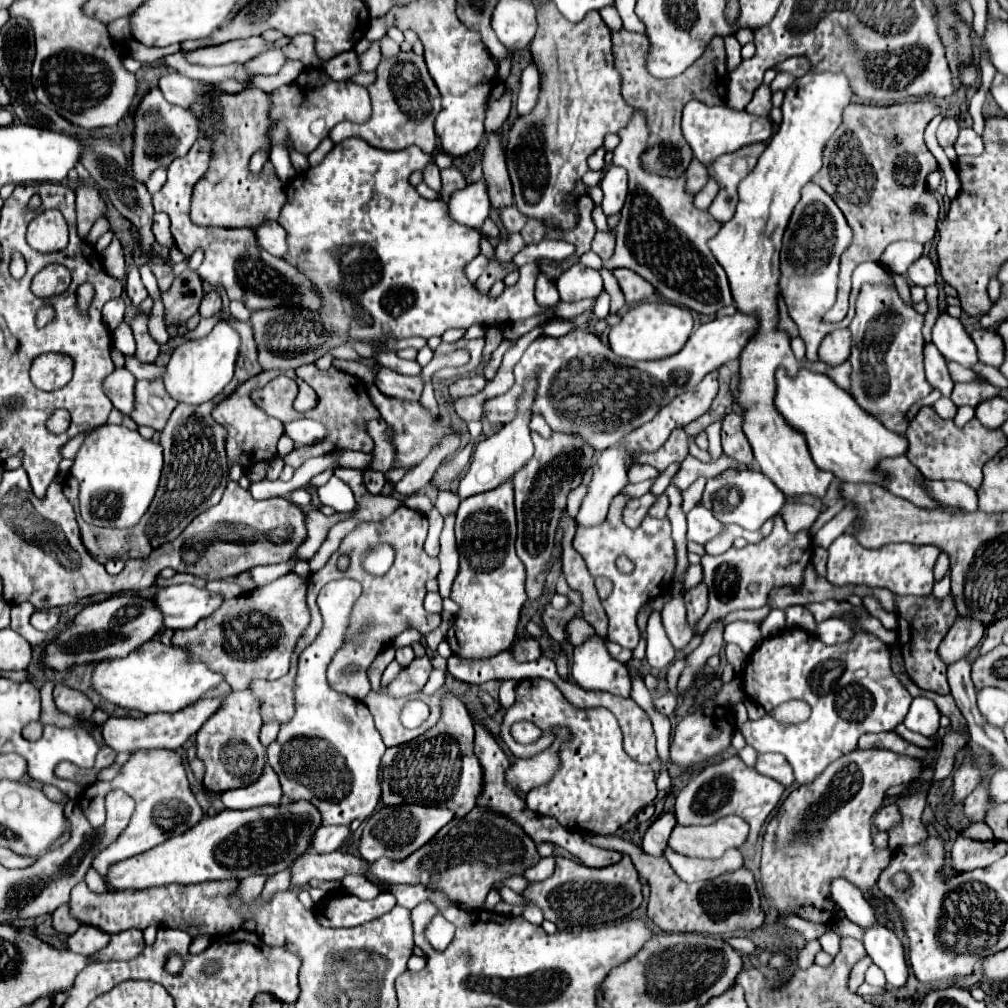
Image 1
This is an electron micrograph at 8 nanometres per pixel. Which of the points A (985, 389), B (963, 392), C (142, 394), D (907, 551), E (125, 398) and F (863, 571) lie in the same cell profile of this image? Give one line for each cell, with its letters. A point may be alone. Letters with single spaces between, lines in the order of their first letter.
A B
C
D F
E

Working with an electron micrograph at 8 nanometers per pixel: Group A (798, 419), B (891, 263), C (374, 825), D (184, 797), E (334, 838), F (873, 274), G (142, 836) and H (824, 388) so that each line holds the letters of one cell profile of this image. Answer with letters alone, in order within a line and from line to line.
A H
B
C
D G
E
F

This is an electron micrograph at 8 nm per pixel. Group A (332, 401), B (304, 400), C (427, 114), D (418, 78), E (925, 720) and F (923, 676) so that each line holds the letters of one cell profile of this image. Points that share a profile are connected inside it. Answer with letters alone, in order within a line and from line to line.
A
B
C D
E
F

